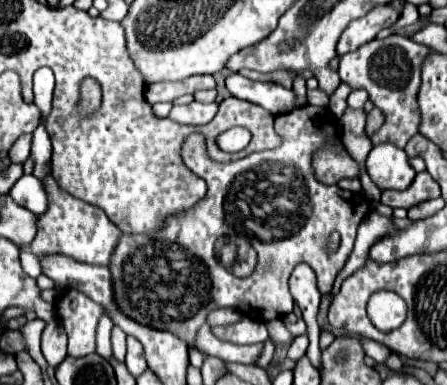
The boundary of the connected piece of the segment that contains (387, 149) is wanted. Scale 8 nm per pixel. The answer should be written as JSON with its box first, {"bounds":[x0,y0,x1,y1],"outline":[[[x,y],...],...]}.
{"bounds":[366,142,416,190],"outline":[[[390,142],[378,144],[372,148],[366,160],[366,168],[372,180],[382,190],[388,190],[388,188],[404,190],[412,184],[416,176],[414,168],[410,166],[408,154]]]}

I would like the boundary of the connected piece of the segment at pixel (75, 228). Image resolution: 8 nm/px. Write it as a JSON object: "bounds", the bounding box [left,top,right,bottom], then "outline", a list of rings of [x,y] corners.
{"bounds":[30,176,120,266],"outline":[[[52,176],[46,178],[44,188],[48,192],[50,210],[48,210],[48,216],[38,216],[40,232],[36,234],[36,240],[30,244],[30,250],[38,256],[40,252],[60,252],[86,264],[106,266],[110,260],[112,248],[116,246],[116,240],[120,238],[120,230],[108,220],[108,216],[100,208],[86,204],[82,200],[76,200],[68,192],[60,190]]]}

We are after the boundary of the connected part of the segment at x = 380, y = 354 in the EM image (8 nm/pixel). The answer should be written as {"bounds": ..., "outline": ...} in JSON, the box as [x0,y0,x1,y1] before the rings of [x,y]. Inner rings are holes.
{"bounds":[358,338,390,364],"outline":[[[358,338],[364,346],[364,352],[370,356],[370,358],[374,358],[378,364],[380,362],[384,362],[386,360],[386,356],[390,354],[390,350],[386,348],[386,346],[382,346],[382,344],[378,344],[378,342],[374,342],[374,340],[368,340],[368,338]]]}

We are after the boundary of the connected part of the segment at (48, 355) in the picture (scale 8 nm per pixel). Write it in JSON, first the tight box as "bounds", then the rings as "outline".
{"bounds":[42,320,66,368],"outline":[[[58,320],[48,322],[42,332],[42,354],[52,368],[56,368],[66,358],[66,336]]]}

